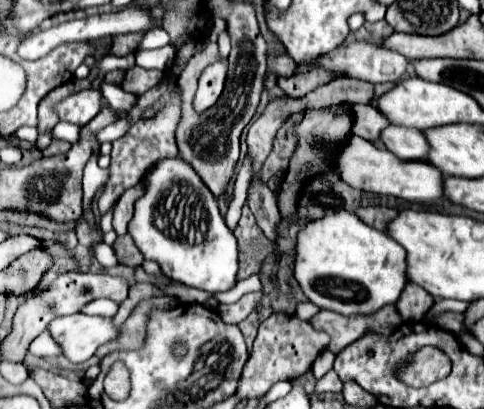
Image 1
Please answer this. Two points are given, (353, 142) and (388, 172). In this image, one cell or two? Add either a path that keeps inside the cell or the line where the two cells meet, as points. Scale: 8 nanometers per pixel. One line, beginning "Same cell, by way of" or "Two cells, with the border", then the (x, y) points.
Same cell, by way of (373, 156)

